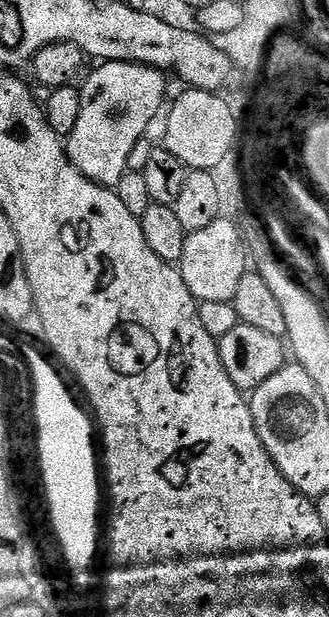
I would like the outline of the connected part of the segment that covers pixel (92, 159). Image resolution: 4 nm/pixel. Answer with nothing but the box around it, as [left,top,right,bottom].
[65,61,166,187]

